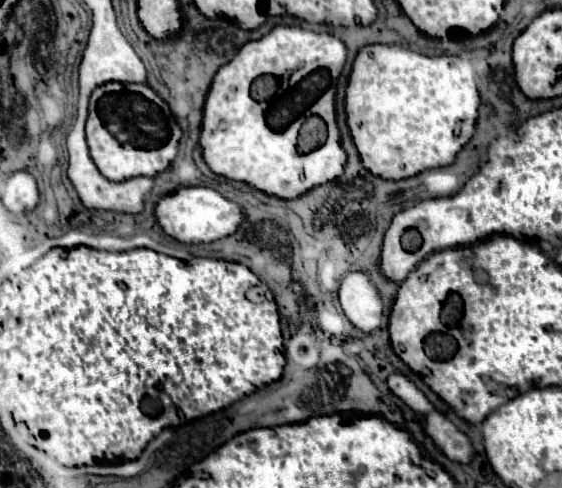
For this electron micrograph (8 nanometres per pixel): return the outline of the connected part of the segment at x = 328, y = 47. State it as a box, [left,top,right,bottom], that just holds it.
[200,25,348,199]

